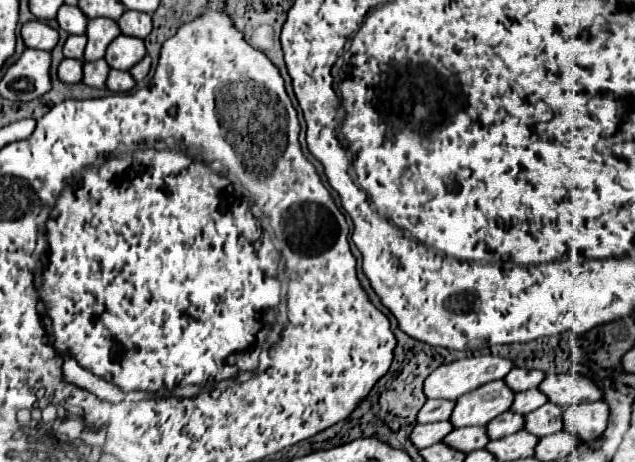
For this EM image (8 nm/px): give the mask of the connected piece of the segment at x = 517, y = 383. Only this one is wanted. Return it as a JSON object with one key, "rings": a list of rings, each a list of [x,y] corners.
{"rings":[[[512,368],[512,372],[508,372],[508,376],[504,378],[504,382],[512,392],[538,388],[542,380],[544,380],[544,374],[540,370],[524,370],[524,368]]]}

